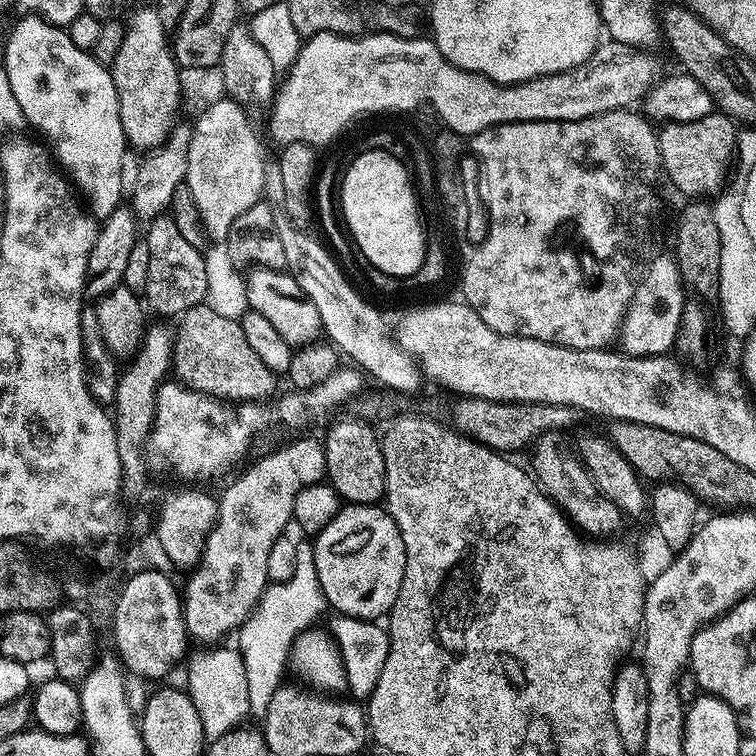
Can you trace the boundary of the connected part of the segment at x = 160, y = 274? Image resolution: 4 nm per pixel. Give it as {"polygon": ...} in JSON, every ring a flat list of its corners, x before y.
{"polygon":[[171,215,157,216,147,225,146,239,150,246,150,270,146,274,146,286,142,293,147,307,160,316,179,318,186,310,196,304,205,303,206,290,206,262,201,249,190,246,178,226,174,226]]}

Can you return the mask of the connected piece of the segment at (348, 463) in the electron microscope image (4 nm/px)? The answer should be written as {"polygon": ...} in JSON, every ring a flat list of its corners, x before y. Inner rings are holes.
{"polygon":[[347,419,338,421,329,430,328,437,323,437,322,440,327,483,338,493,341,501,349,504,379,505,385,499,388,490,384,445,369,421]]}

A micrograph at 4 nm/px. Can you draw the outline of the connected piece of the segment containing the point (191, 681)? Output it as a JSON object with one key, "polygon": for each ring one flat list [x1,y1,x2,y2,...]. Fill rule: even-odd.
{"polygon":[[216,646,213,648,206,648,196,653,192,658,189,657,188,676,186,678,188,685,186,691,194,704,194,708,198,712,198,716,202,718,202,728,207,739,213,740,225,733,235,729,241,722,244,716,249,715,249,699,247,697,247,677,246,666,242,662,242,656,239,649,220,648,224,646]]}

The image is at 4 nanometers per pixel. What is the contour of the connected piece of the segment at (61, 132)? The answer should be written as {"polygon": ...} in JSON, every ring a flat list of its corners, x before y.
{"polygon":[[33,14,21,15,19,19,20,21,13,26,12,32,9,31,7,33,8,41,6,42,6,54,2,58,2,68,10,80,10,87,14,90,14,97,21,107,24,119,28,124,32,123,33,126,45,136,43,139,50,145,51,151,54,153,59,167,67,173,71,183,78,189,79,195,86,201,88,211,97,218,103,218,110,214,114,214,114,210,121,207,122,201,125,199,122,194,122,154,126,150,126,141,124,138,124,131,122,130,122,118,118,114,118,90,114,90,111,71,109,71,105,65,98,63,91,52,78,50,78,46,74,46,74,42,70,42,67,31,59,28,57,24,51,24,44,20,43,17]]}

